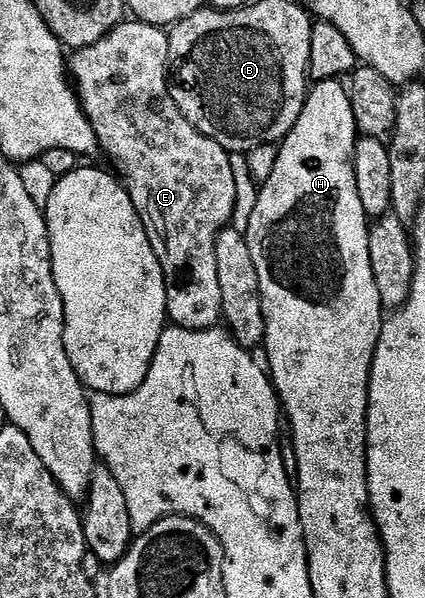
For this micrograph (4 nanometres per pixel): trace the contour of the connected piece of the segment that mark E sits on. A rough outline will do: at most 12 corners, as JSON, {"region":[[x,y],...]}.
{"region":[[136,18],[67,72],[163,266],[168,319],[218,327],[233,156],[169,93]]}

